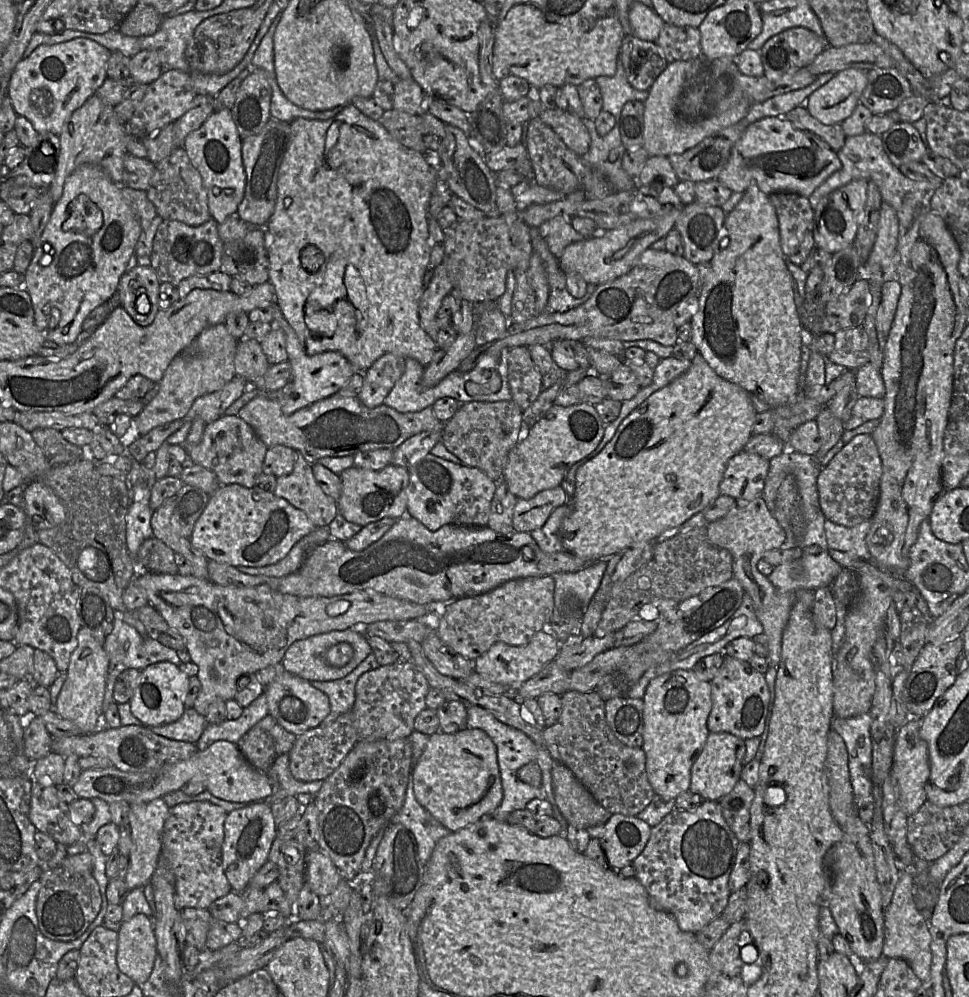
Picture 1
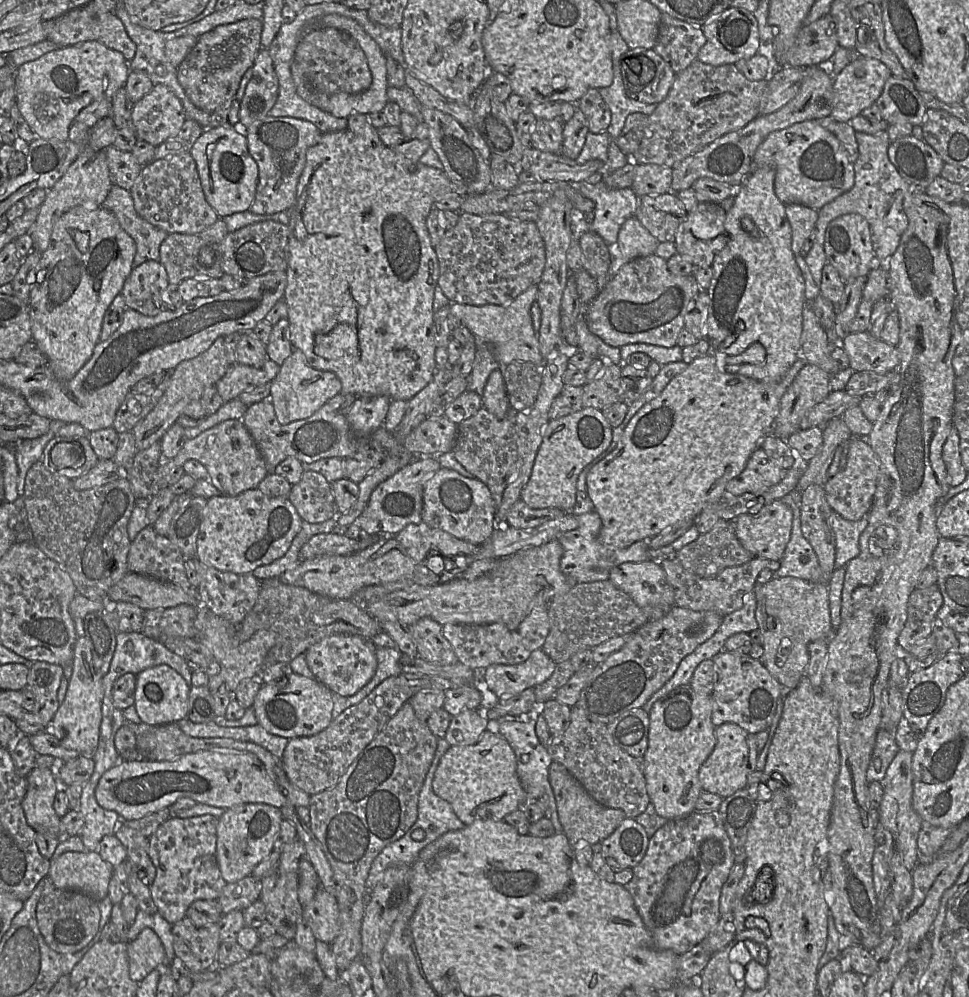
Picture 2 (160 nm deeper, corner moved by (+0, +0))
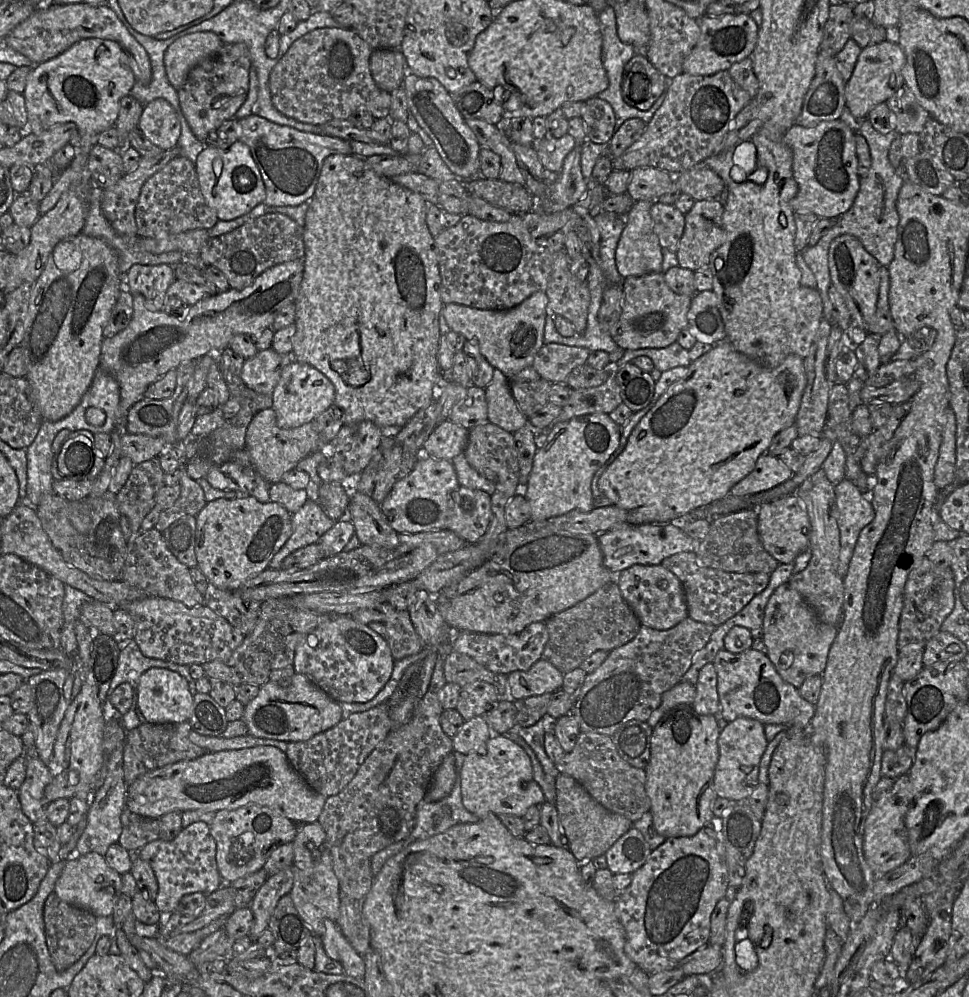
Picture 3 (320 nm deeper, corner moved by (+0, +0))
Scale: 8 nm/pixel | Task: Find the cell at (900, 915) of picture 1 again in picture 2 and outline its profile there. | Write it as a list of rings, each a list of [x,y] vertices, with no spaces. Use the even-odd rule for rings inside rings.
[[[900,750],[891,764],[882,782],[883,797],[878,808],[878,821],[892,834],[895,848],[900,852],[905,867],[911,872],[918,864],[917,840],[921,830],[922,819],[912,806],[913,796],[913,752]]]

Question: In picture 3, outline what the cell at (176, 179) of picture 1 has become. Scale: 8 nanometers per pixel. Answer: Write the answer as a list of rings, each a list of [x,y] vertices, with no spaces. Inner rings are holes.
[[[179,155],[144,183],[135,209],[135,220],[139,237],[156,238],[194,229],[210,230],[219,219],[201,194],[195,165]]]

